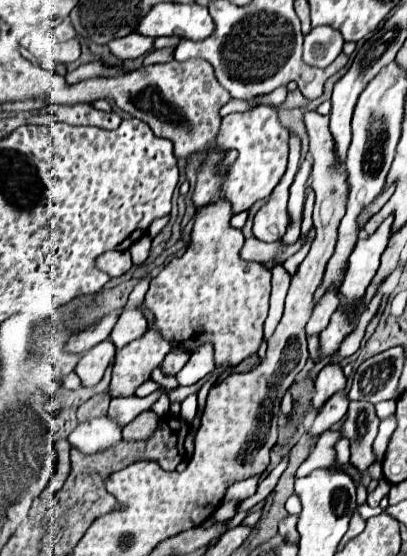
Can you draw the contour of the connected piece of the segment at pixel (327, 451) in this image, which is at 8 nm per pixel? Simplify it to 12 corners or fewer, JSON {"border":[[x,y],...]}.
{"border":[[327,430],[297,469],[305,477],[315,469],[335,467],[333,445],[340,431]]}

